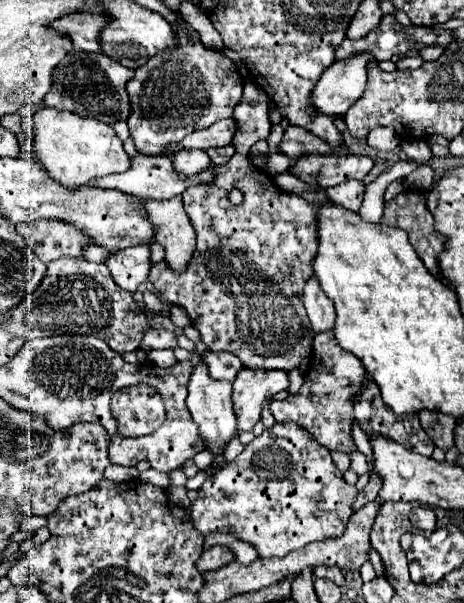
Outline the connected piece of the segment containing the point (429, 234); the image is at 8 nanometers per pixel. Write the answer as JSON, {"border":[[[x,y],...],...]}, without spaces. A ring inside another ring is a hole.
{"border":[[[401,192],[395,196],[393,204],[385,204],[385,212],[381,218],[381,224],[397,226],[409,234],[409,242],[413,244],[417,256],[423,260],[427,270],[437,276],[439,280],[445,280],[439,270],[437,252],[445,248],[447,238],[439,232],[435,232],[435,218],[429,214],[429,208],[425,204],[423,194],[419,192]],[[409,196],[415,198],[415,202],[409,202]]]}

